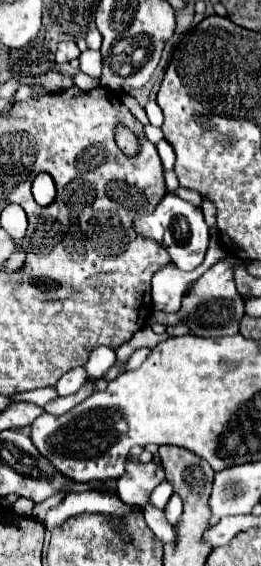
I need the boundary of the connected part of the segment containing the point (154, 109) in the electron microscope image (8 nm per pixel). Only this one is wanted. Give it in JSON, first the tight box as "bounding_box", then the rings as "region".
{"bounding_box":[144,102,162,126],"region":[[[148,102],[144,106],[144,110],[146,110],[152,126],[162,126],[162,110],[160,110],[160,106],[156,102]]]}

